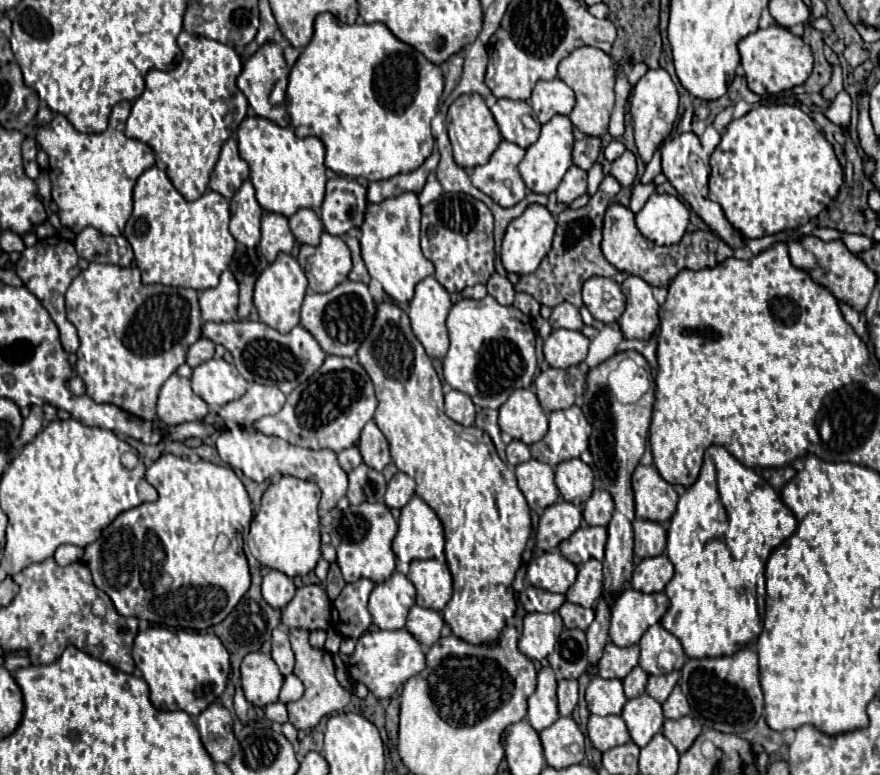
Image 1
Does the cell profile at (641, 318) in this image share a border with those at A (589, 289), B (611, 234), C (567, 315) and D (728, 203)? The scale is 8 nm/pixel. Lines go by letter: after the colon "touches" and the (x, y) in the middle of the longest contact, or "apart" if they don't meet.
A: touches (625, 302)
B: touches (640, 278)
C: apart
D: apart

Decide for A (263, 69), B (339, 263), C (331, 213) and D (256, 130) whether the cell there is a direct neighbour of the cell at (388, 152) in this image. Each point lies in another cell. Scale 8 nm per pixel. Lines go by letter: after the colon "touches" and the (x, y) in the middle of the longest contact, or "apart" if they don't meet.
A: touches (285, 98)
B: apart
C: touches (345, 176)
D: touches (316, 138)

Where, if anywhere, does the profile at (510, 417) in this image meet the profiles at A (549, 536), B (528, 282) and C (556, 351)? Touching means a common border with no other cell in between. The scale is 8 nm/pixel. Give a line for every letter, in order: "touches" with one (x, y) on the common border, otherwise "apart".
A: apart
B: apart
C: apart

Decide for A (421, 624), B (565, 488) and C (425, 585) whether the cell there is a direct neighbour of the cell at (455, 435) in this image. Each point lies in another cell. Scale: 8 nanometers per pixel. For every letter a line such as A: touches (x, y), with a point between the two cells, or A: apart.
A: touches (443, 618)
B: apart
C: touches (452, 584)

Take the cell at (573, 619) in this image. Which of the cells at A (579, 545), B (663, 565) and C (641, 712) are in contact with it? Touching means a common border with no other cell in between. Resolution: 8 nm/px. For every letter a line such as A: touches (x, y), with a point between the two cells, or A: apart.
A: apart
B: apart
C: apart

